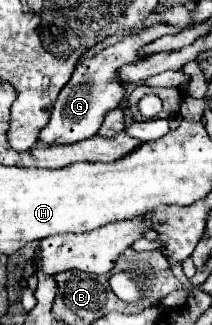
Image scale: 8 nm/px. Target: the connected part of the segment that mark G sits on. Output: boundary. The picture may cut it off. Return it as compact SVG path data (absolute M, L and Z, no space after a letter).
M157 22L149 28L143 28L137 34L129 34L123 36L121 40L117 40L113 46L107 46L105 50L101 50L99 54L95 54L89 60L81 60L71 76L71 80L63 86L63 90L59 92L59 98L53 106L51 112L51 120L49 124L41 130L39 140L47 142L47 144L73 144L85 138L91 138L99 132L103 118L109 110L117 108L121 104L121 100L125 98L125 82L119 80L119 70L127 64L135 64L135 62L143 62L147 56L139 54L139 50L151 42L155 42L161 36L167 34L179 34L183 28L173 26L173 24L165 24L165 22Z

